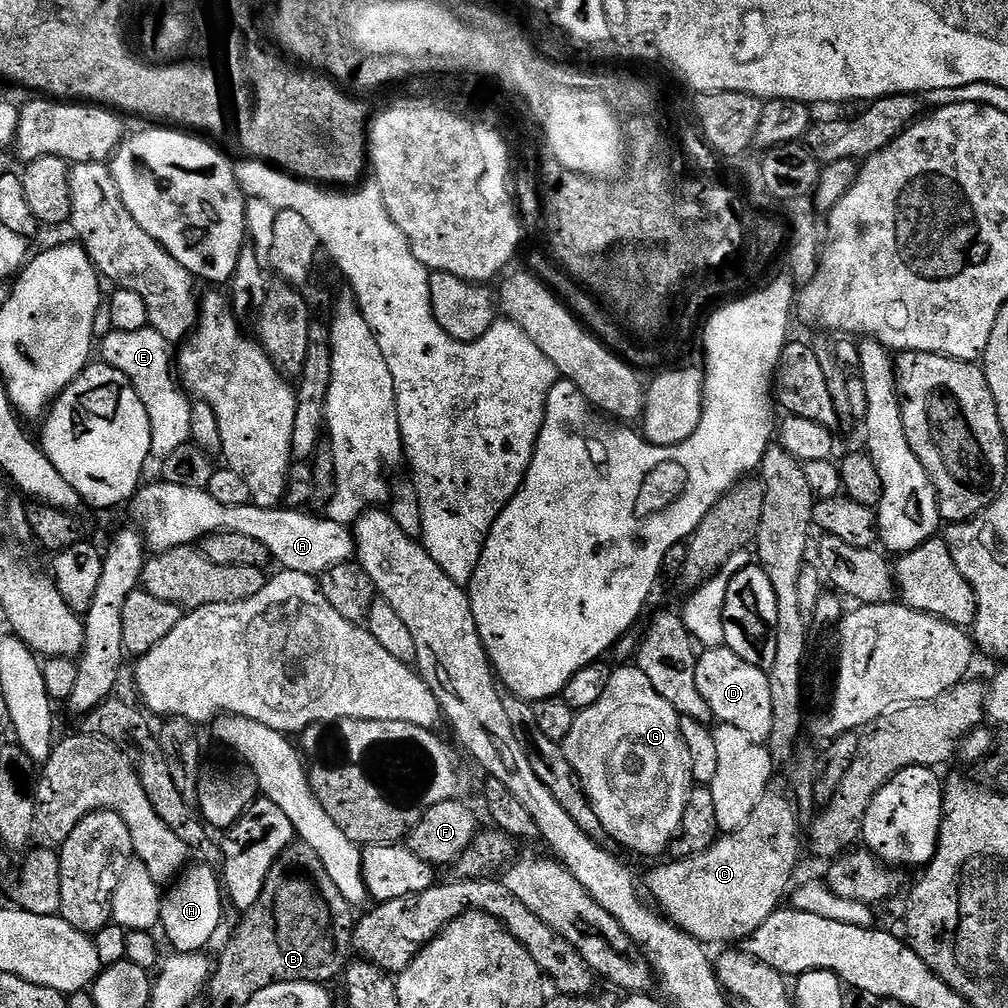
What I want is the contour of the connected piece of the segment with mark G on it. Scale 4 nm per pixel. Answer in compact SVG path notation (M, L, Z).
M620 666L613 671L610 686L594 706L577 711L574 726L562 745L566 758L582 782L588 801L592 803L598 822L606 830L608 840L617 840L640 856L660 856L667 853L680 831L682 810L686 798L694 787L690 771L690 750L682 738L679 712L654 690L650 678L638 666Z

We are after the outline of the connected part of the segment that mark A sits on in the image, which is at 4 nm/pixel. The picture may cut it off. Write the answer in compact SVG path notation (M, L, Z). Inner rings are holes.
M157 482L145 483L130 501L132 516L137 525L144 524L142 535L144 543L153 553L165 552L171 548L186 548L203 541L205 536L212 536L216 532L230 534L246 534L246 538L254 538L266 546L269 557L280 563L279 567L285 572L301 572L307 576L319 577L320 573L330 570L339 564L347 564L355 557L356 538L353 529L346 524L339 524L316 514L309 514L304 510L297 510L287 506L279 508L259 508L257 504L243 504L242 506L222 506L203 488L187 488Z

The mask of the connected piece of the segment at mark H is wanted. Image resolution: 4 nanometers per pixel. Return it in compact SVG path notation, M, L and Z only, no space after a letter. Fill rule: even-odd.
M207 862L199 863L196 865L193 863L165 891L160 902L159 927L164 928L164 936L172 943L171 951L173 953L203 953L205 951L204 947L215 938L216 931L220 928L220 919L224 916L226 900L222 895L221 877L213 865Z

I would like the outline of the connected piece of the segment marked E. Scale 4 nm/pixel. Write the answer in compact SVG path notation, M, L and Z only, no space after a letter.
M145 327L129 333L113 331L99 345L98 352L103 363L114 370L122 370L126 378L134 386L138 398L142 398L142 406L146 406L146 414L150 414L150 430L152 431L152 456L162 462L178 450L178 446L189 443L192 439L190 430L190 410L193 401L184 391L177 373L174 371L174 348L158 330Z

